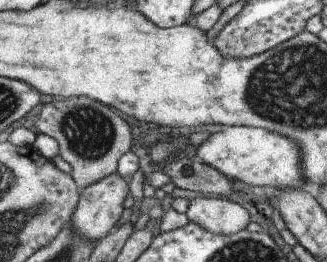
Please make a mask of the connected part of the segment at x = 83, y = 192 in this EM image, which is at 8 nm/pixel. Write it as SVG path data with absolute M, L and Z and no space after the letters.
M115 171L80 189L69 220L74 233L95 242L107 235L124 208L127 184L128 181L123 180Z

